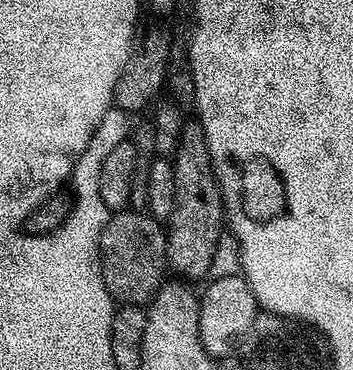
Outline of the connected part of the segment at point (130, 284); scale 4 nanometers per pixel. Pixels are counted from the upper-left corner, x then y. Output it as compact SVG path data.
M120 215L120 219L110 221L100 234L100 271L104 275L104 284L113 300L120 305L147 305L152 302L156 290L165 282L164 271L169 270L168 251L164 247L164 239L160 239L160 231L156 231L156 223L148 223L148 219L140 219L140 215Z

